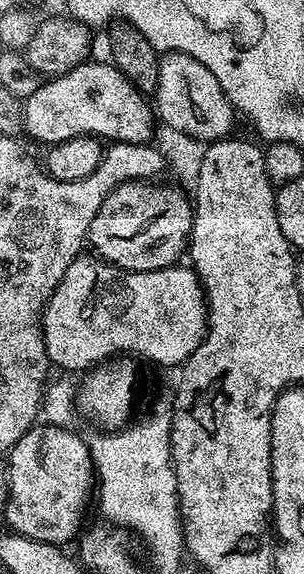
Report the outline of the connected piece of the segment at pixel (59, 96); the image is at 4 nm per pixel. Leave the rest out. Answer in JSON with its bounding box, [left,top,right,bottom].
[23,63,157,145]

